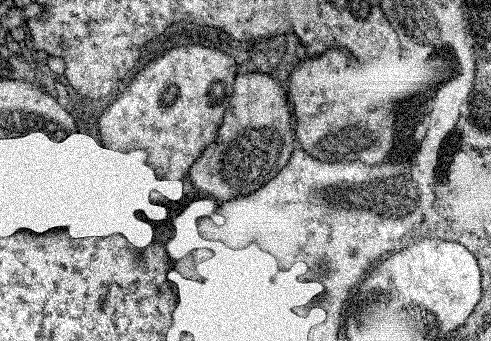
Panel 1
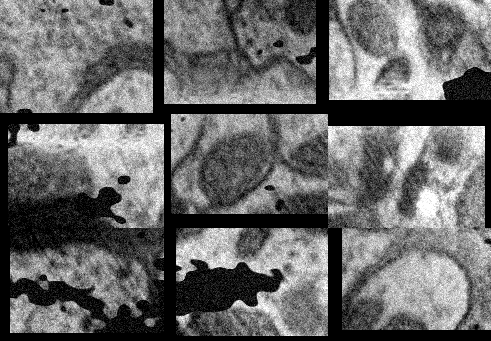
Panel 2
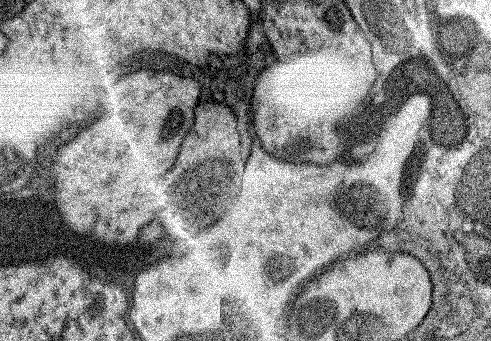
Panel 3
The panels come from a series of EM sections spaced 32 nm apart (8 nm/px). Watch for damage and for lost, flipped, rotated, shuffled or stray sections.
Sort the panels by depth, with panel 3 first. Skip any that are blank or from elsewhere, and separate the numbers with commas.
3, 1, 2

